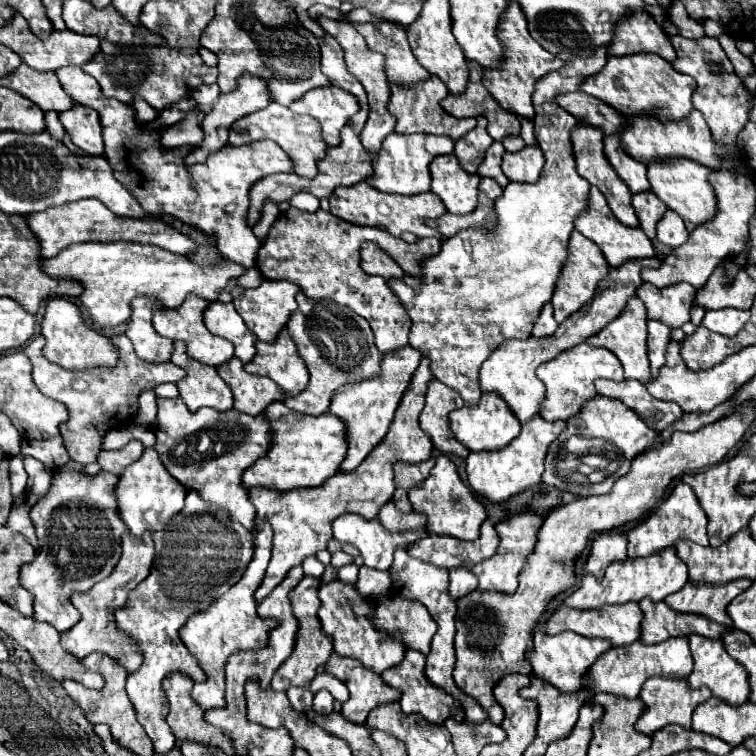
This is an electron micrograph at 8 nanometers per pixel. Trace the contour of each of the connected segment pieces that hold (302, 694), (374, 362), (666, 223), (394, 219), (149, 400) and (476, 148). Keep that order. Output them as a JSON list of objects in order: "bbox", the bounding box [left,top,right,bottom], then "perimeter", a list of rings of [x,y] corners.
[{"bbox":[286,687,314,712],"perimeter":[[[290,687],[286,693],[288,693],[288,699],[295,711],[306,712],[312,708],[314,694],[310,690]]]},{"bbox":[284,291,382,415],"perimeter":[[[302,291],[296,295],[296,299],[298,299],[298,309],[292,313],[286,327],[292,341],[298,347],[298,353],[308,365],[310,383],[302,393],[288,397],[284,403],[300,413],[322,415],[328,411],[332,395],[336,393],[338,387],[374,377],[380,371],[378,367],[382,353],[374,345],[374,335],[366,319],[356,315],[352,309],[338,305],[330,299],[312,301]]]},{"bbox":[658,211,688,247],"perimeter":[[[666,211],[666,215],[658,223],[658,239],[668,247],[680,247],[688,239],[688,231],[684,227],[684,221],[674,211]]]},{"bbox":[330,181,446,241],"perimeter":[[[362,181],[352,187],[336,187],[336,191],[330,195],[330,213],[350,223],[358,221],[356,225],[370,225],[370,227],[386,225],[388,233],[396,237],[400,237],[400,233],[404,231],[410,231],[416,237],[436,237],[440,241],[444,239],[434,227],[426,223],[446,213],[444,203],[440,201],[438,195],[432,195],[432,191],[426,191],[420,195],[388,195],[388,193],[376,191],[376,187]]]},{"bbox":[134,391,156,425],"perimeter":[[[144,391],[140,395],[140,409],[138,415],[134,417],[134,423],[144,423],[144,425],[154,425],[156,421],[156,393],[154,391]]]},{"bbox":[454,115,494,173],"perimeter":[[[480,115],[480,117],[476,117],[476,121],[478,121],[478,125],[468,135],[460,137],[456,141],[456,147],[454,147],[454,153],[460,161],[460,167],[468,173],[476,173],[478,165],[484,159],[486,149],[494,143],[494,139],[486,131],[486,119]]]}]

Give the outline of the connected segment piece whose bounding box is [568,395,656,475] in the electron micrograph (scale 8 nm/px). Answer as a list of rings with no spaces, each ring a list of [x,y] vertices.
[[[592,397],[588,403],[584,403],[584,407],[580,409],[578,417],[574,415],[572,419],[568,419],[568,433],[570,435],[580,435],[580,437],[594,437],[594,439],[604,439],[610,445],[614,445],[618,451],[618,455],[624,455],[624,467],[622,467],[622,475],[628,473],[630,469],[630,461],[644,451],[644,447],[648,447],[654,439],[656,439],[656,431],[652,431],[644,419],[640,419],[638,415],[634,415],[634,411],[630,411],[628,407],[624,407],[618,401],[612,401],[608,397]]]

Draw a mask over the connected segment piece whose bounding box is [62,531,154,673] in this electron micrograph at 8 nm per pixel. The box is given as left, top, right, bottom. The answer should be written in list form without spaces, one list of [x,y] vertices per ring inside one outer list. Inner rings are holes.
[[[126,531],[122,535],[122,557],[120,557],[116,569],[112,571],[112,575],[108,575],[106,579],[96,583],[90,591],[72,595],[72,603],[80,611],[82,619],[72,629],[62,633],[62,645],[68,653],[76,655],[78,659],[84,659],[92,651],[104,651],[106,655],[116,659],[120,665],[124,665],[128,669],[128,673],[134,673],[142,665],[142,659],[144,659],[142,651],[136,647],[136,641],[132,637],[124,635],[124,631],[120,631],[116,627],[114,611],[118,607],[122,607],[128,599],[128,593],[150,575],[152,559],[154,559],[154,543],[152,543],[150,531],[146,531],[140,537],[132,535],[130,531]]]

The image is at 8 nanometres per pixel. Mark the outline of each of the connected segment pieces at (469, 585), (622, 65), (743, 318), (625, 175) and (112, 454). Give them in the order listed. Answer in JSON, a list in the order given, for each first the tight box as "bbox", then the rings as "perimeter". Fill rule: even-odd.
[{"bbox":[448,567,476,599],"perimeter":[[[452,567],[450,587],[448,587],[448,593],[452,593],[452,599],[460,599],[472,591],[476,591],[476,575],[466,567]]]},{"bbox":[580,55,696,119],"perimeter":[[[626,55],[608,57],[604,69],[584,79],[580,89],[592,97],[602,99],[624,115],[632,113],[656,113],[660,119],[682,119],[692,111],[692,93],[696,81],[684,73],[678,73],[670,63],[664,63],[658,55]]]},{"bbox":[702,309,750,337],"perimeter":[[[720,309],[720,311],[706,311],[702,325],[714,333],[732,337],[736,335],[744,323],[748,321],[750,311],[740,311],[740,309]]]},{"bbox":[604,135,648,193],"perimeter":[[[606,135],[604,139],[604,151],[608,161],[612,163],[612,167],[616,169],[618,177],[630,187],[632,193],[640,193],[640,191],[648,191],[648,179],[646,179],[646,167],[644,163],[632,159],[630,155],[624,153],[624,149],[620,147],[620,139],[616,135]]]},{"bbox":[98,441,144,475],"perimeter":[[[130,441],[118,451],[102,451],[98,455],[98,463],[102,471],[110,471],[114,475],[120,475],[130,463],[140,459],[140,453],[144,451],[144,445],[140,441]]]}]

